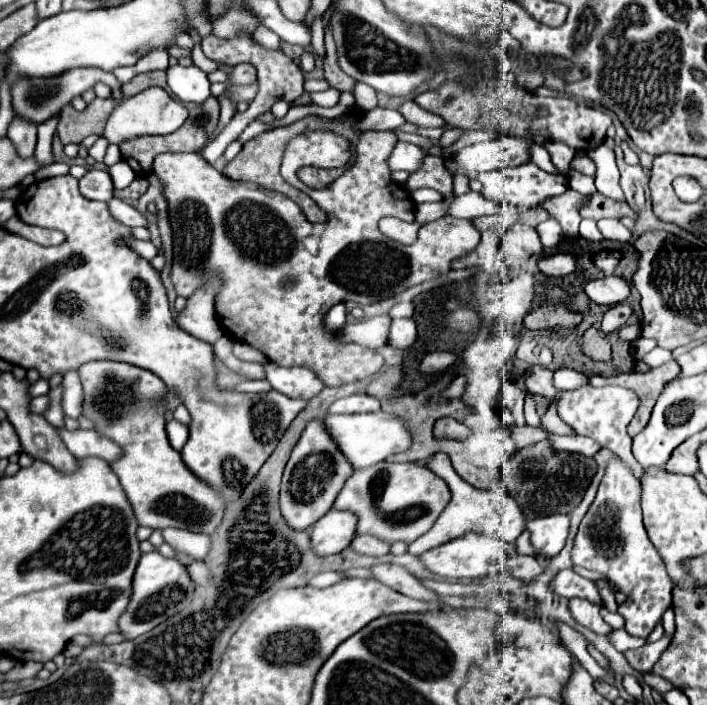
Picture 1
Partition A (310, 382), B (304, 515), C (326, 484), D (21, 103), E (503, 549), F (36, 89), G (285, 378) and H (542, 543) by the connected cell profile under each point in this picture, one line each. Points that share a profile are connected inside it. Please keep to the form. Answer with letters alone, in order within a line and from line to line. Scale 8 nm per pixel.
A G
B C
D F
E
H

